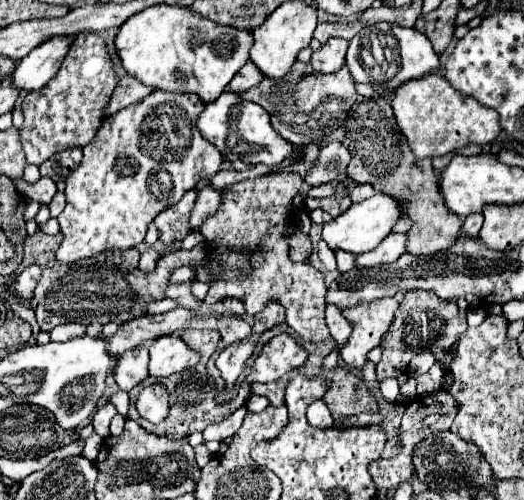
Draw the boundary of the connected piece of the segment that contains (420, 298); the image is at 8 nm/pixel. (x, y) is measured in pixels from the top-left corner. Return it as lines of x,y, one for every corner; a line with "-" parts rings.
422,289
408,291
396,311
396,317
394,317
390,329
386,331
386,335
380,341
382,359
376,365
376,375
378,375
376,381
382,383
388,377
400,377
406,371
412,357
418,353
424,353
424,351
432,353
436,361
442,361
444,371
448,373
448,367
456,357
458,339
466,329
468,329
468,323
466,323
466,317
460,315
456,299
444,301
444,299
436,297
436,293
422,291

